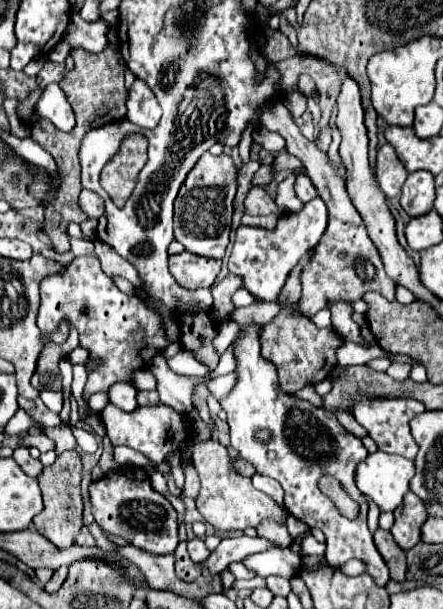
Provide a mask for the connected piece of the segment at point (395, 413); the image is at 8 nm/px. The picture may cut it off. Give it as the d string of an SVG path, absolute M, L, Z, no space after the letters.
M379 398L379 400L361 400L355 402L355 410L353 416L355 420L369 432L369 436L373 438L373 442L377 444L379 450L389 452L389 454L399 454L405 456L409 460L415 460L417 454L417 442L411 436L409 430L409 420L417 414L421 414L425 410L425 406L413 398Z

